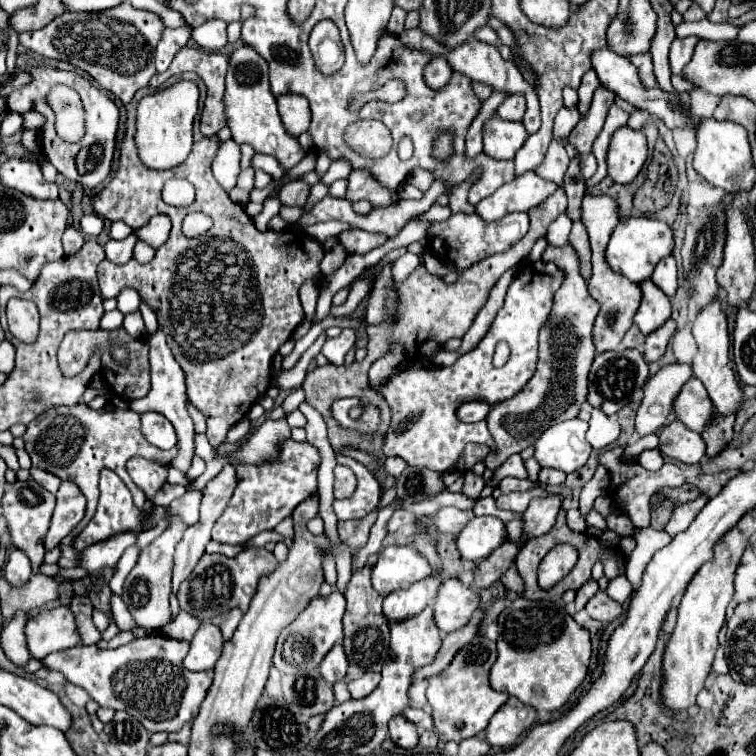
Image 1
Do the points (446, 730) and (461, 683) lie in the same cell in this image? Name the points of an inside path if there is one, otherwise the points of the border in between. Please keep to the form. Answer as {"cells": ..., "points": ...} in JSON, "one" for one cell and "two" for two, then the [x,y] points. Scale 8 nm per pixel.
{"cells":"one","points":[[454,707]]}

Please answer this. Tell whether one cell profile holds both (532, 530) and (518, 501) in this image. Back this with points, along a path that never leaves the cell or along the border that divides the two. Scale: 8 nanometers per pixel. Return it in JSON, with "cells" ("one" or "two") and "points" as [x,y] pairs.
{"cells":"two","points":[[522,515],[527,511],[527,508],[529,507],[530,501],[532,499],[535,499],[536,497],[545,497],[547,495]]}

